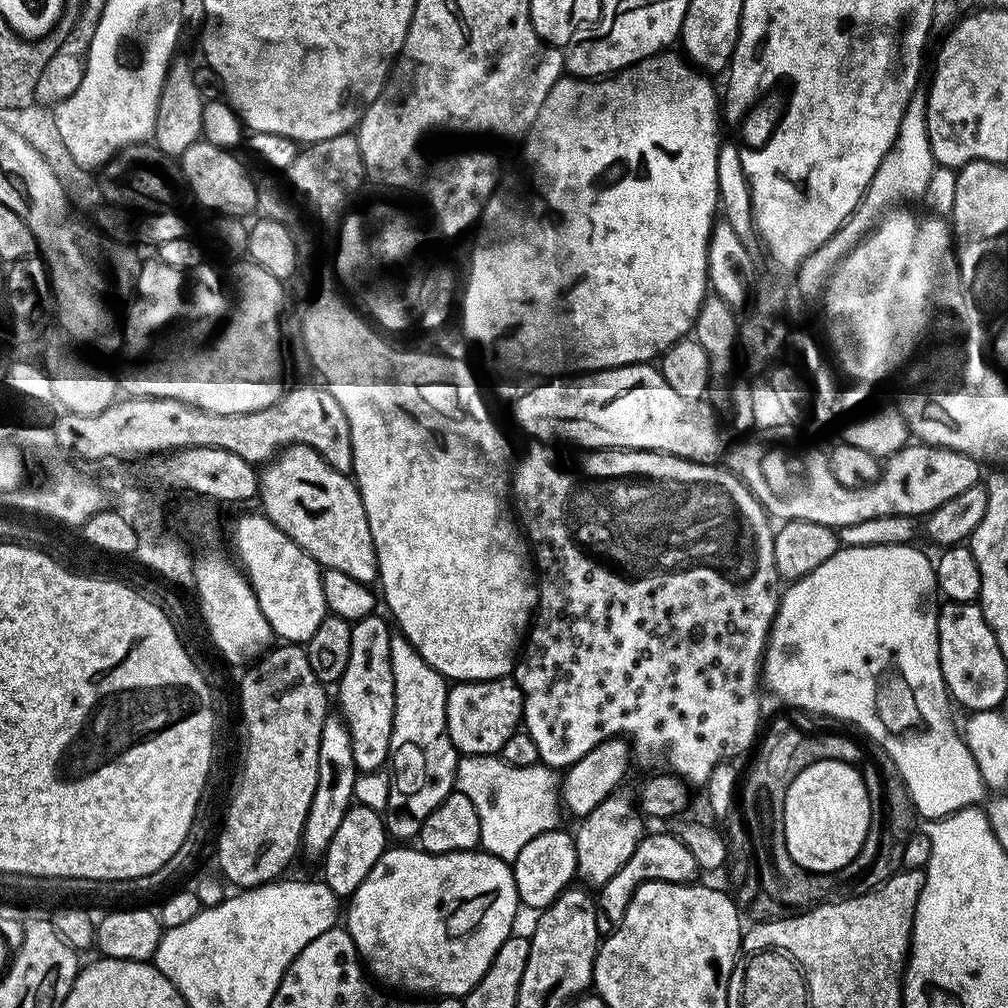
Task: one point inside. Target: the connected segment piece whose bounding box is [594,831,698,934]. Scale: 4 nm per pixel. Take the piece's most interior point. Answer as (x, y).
(663, 856)

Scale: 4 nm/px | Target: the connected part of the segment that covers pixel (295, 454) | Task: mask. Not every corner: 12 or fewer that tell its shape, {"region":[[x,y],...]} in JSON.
{"region":[[310,446],[258,476],[268,521],[321,569],[377,583],[349,473]]}

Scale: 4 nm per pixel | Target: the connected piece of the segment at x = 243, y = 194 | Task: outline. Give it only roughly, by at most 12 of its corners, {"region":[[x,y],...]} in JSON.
{"region":[[202,138],[178,157],[193,198],[224,216],[255,209],[239,158]]}

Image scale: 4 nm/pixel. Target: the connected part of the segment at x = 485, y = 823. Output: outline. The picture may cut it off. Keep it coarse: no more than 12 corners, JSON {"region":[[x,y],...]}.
{"region":[[499,755],[456,761],[479,847],[514,862],[562,815],[561,777]]}

